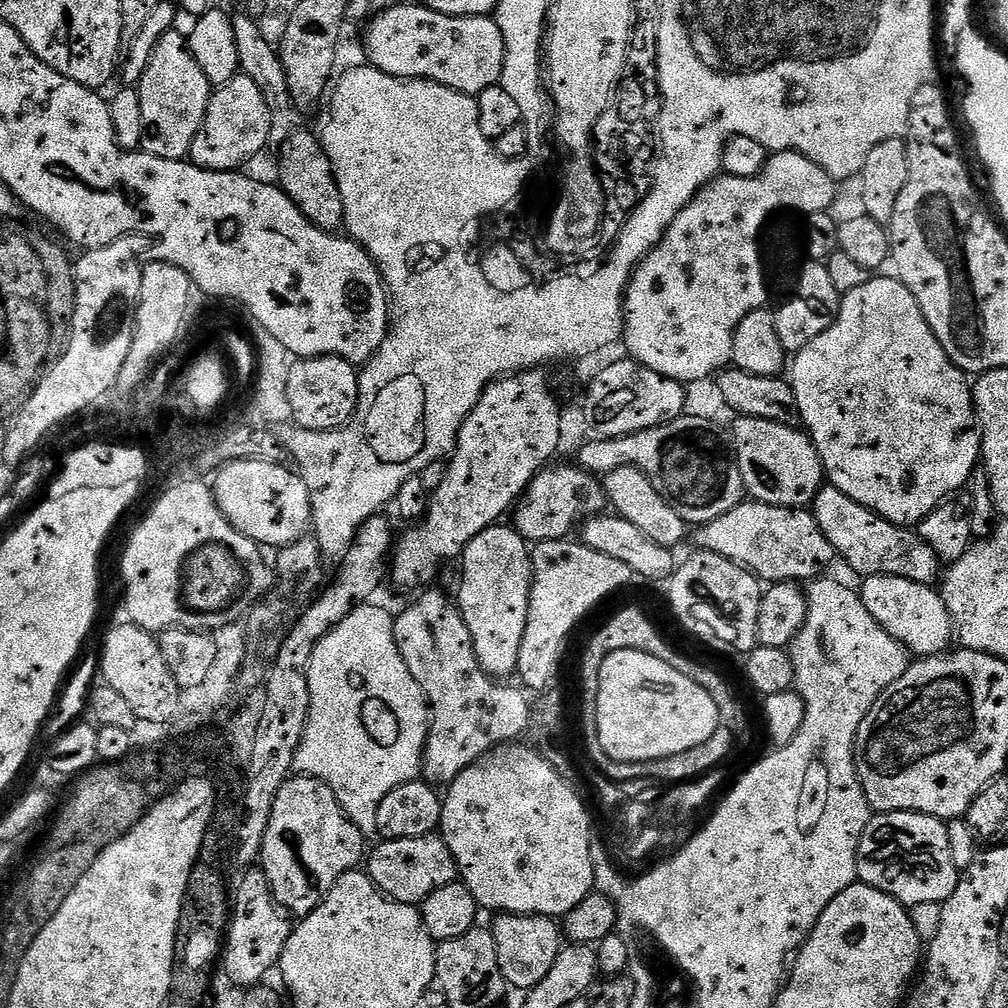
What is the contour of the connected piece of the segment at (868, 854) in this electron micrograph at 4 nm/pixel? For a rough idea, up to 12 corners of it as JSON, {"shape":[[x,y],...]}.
{"shape":[[873,815],[858,842],[861,884],[905,906],[943,905],[962,872],[948,825]]}

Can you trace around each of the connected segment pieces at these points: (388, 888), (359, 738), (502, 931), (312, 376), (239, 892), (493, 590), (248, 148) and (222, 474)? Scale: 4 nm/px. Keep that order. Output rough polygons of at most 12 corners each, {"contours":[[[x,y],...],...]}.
{"contours":[[[439,834],[380,842],[366,871],[417,906],[458,876]],[[393,613],[316,643],[297,773],[365,837],[421,775],[430,705]],[[546,916],[491,921],[509,989],[538,986],[562,947]],[[297,359],[287,382],[298,427],[342,428],[360,401],[357,365]],[[263,870],[234,888],[222,966],[258,983],[294,927]],[[482,530],[464,547],[458,607],[481,666],[518,666],[532,593],[529,541]],[[238,74],[208,99],[191,163],[243,169],[267,144],[271,111]],[[274,462],[215,473],[222,514],[279,550],[312,523],[306,482]]]}

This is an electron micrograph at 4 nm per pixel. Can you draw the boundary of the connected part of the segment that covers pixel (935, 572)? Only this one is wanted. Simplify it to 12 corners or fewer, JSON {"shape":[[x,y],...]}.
{"shape":[[821,488],[810,511],[857,577],[929,586],[942,561],[919,531]]}

